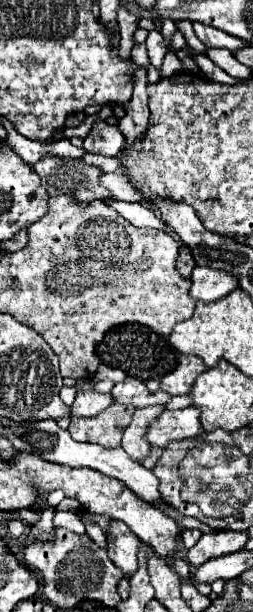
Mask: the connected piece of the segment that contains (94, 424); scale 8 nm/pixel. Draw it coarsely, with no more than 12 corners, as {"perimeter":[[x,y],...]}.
{"perimeter":[[112,404],[94,418],[74,416],[70,436],[121,446],[132,408]]}

